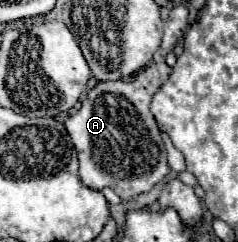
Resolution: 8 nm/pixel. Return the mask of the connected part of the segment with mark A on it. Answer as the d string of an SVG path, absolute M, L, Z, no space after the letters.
M151 63L135 77L97 83L81 107L65 119L67 133L79 155L79 177L89 189L111 187L123 201L149 191L169 175L167 151L155 117L149 111L151 97L169 79L167 63Z

